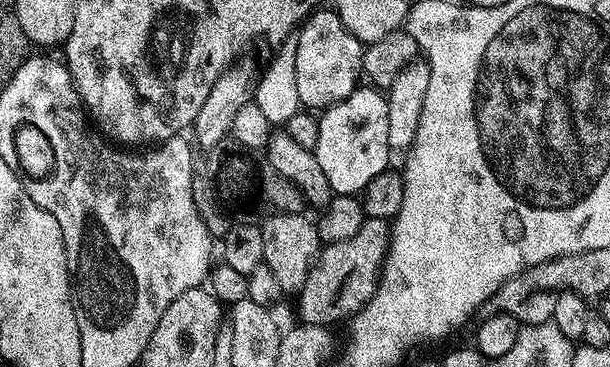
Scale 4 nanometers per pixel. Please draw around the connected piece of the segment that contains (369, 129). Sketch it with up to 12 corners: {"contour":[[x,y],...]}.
{"contour":[[357,88],[319,118],[317,164],[335,194],[388,169],[389,108]]}

